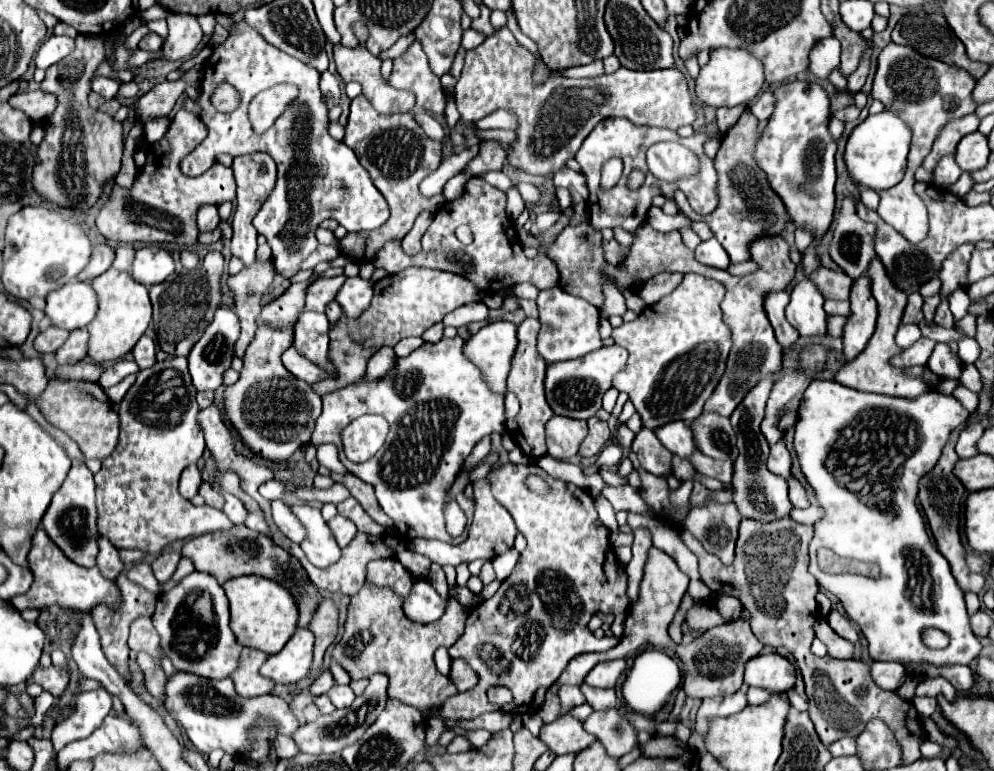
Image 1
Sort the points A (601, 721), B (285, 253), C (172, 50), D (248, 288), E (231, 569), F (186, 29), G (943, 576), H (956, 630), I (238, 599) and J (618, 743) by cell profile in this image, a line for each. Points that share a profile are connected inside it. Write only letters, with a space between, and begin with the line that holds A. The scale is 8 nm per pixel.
A J
B
C F
D
E
G H
I

